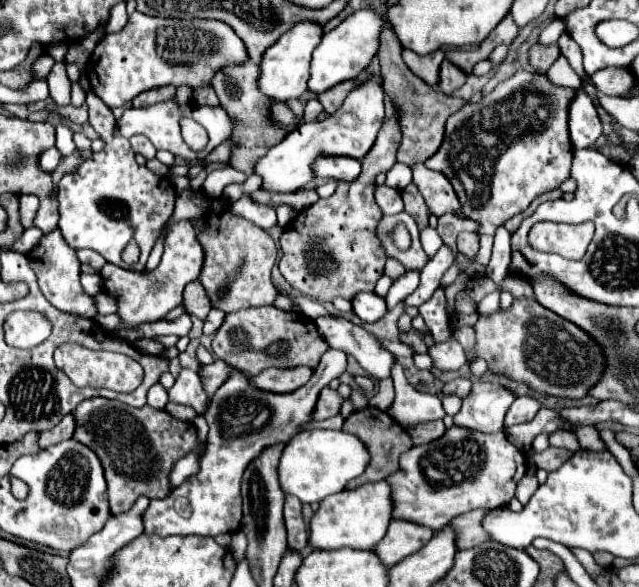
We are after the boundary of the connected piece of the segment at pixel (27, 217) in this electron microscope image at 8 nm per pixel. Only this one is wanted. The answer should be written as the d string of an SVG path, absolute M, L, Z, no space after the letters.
M22 194L20 210L22 210L24 228L30 228L34 224L34 212L38 212L38 198L34 194Z

